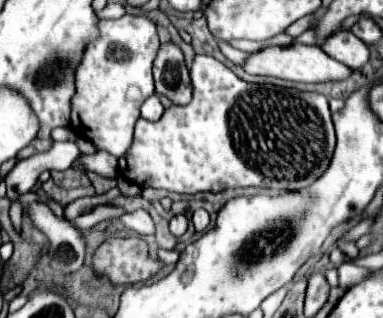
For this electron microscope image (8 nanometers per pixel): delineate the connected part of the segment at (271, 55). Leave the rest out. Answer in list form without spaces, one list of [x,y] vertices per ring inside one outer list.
[[[288,45],[288,47],[266,47],[256,53],[250,53],[244,61],[242,69],[250,75],[268,75],[278,77],[286,81],[298,81],[298,83],[322,83],[322,81],[342,81],[350,77],[352,69],[338,63],[336,59],[328,57],[318,45]]]

